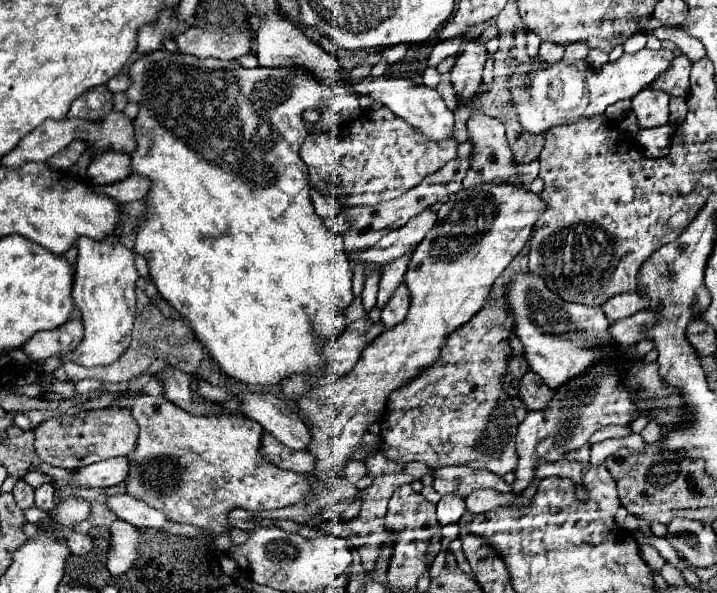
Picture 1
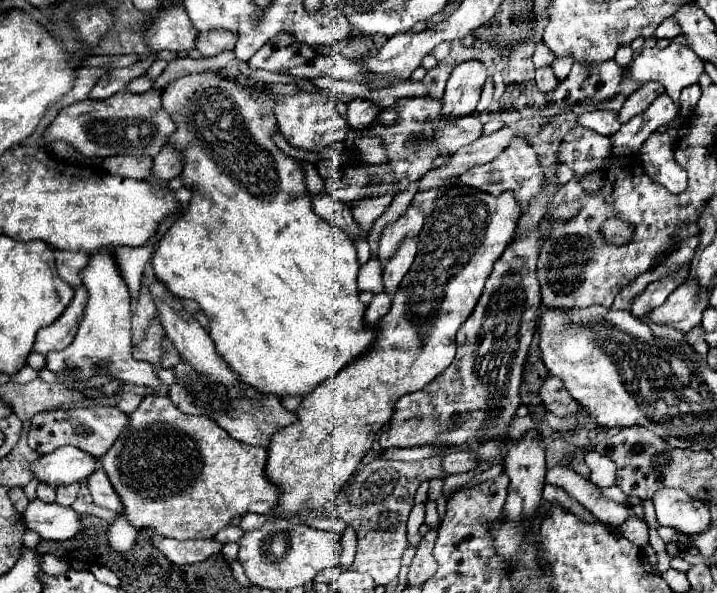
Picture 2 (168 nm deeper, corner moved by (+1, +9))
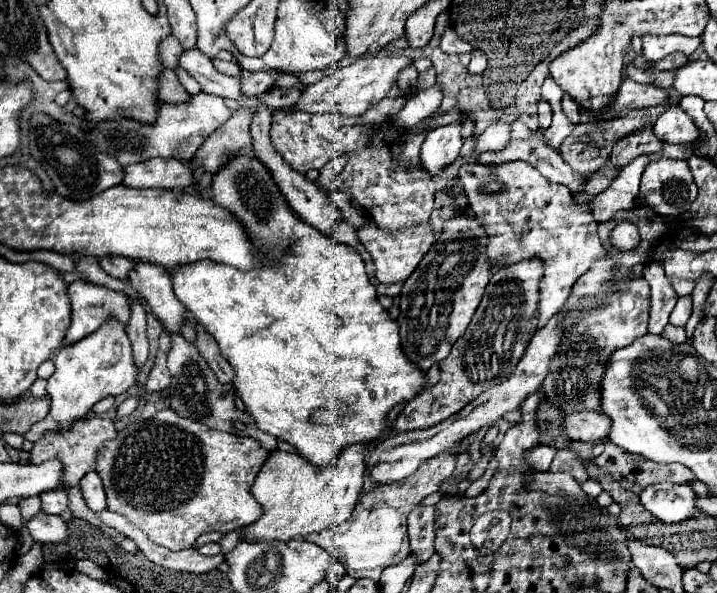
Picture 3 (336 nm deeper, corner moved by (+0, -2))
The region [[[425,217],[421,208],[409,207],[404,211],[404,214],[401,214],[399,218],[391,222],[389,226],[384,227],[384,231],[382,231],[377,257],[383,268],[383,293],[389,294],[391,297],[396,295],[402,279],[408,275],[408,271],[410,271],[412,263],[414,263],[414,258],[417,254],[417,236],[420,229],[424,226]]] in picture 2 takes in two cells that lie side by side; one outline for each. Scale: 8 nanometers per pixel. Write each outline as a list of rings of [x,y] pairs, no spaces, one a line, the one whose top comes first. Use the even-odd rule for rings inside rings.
[[[409,207],[396,221],[384,227],[377,251],[377,257],[383,269],[387,267],[388,262],[392,256],[395,256],[404,241],[418,236],[424,226],[425,217],[421,208]]]
[[[417,237],[408,239],[400,245],[400,248],[392,256],[386,268],[382,271],[384,291],[391,297],[396,295],[400,288],[400,284],[404,276],[408,275],[408,271],[414,263],[417,254]]]

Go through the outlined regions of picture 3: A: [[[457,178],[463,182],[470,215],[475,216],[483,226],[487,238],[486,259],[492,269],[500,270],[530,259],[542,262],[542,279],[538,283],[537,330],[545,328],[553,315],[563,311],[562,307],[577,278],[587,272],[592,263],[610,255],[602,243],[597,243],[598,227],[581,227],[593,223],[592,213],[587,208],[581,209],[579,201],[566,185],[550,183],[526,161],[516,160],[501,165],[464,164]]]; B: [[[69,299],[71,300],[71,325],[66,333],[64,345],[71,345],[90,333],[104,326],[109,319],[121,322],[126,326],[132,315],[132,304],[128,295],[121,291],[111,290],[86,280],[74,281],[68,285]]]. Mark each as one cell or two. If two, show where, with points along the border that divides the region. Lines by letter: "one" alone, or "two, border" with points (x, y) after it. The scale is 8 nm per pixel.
A: one
B: one

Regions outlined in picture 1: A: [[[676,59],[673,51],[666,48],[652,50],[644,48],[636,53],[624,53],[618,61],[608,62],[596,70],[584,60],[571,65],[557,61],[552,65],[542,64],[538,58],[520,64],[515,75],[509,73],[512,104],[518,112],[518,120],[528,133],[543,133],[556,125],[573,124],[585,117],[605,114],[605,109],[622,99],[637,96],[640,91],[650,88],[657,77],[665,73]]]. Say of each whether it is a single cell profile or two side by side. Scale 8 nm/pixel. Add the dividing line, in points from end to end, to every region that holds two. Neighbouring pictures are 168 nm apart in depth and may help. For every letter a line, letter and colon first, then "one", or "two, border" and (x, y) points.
A: one

